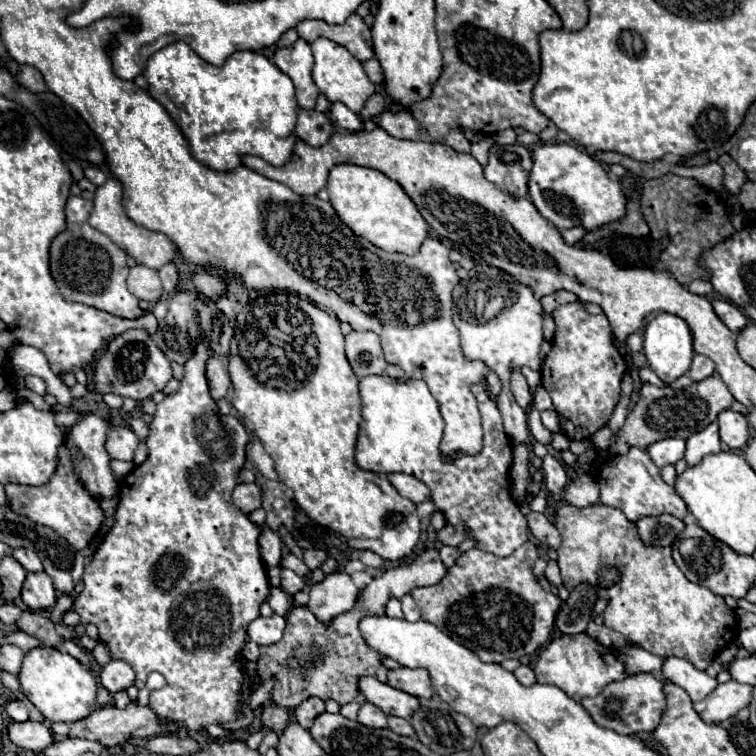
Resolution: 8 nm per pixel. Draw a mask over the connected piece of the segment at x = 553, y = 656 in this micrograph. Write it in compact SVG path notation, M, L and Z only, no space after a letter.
M578 633L572 637L562 635L558 639L552 639L540 651L538 661L534 665L534 673L538 683L556 685L574 701L582 701L584 697L596 697L602 691L602 685L608 685L610 681L618 681L630 675L620 657L614 653L614 649L600 645L586 633Z

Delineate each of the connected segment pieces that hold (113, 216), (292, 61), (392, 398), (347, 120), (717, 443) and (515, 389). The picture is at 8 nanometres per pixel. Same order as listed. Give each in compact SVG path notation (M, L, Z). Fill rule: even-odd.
M114 177L106 179L104 185L100 185L96 189L96 195L94 195L94 211L92 211L92 217L90 217L90 225L98 231L102 231L104 235L108 235L116 245L120 245L120 249L124 249L124 253L132 255L136 259L136 263L142 263L150 269L160 269L162 265L170 263L172 257L174 257L174 245L172 241L160 233L160 231L150 231L142 225L136 225L126 213L124 213L124 207L122 207L122 183Z
M298 39L294 45L278 49L274 53L274 63L278 65L280 71L284 71L294 87L296 87L296 97L298 105L302 109L314 109L316 97L318 97L318 87L312 81L312 51L310 45L304 39Z
M368 375L360 379L360 397L362 397L362 423L360 423L358 443L356 443L356 465L360 469L374 471L374 473L414 475L416 479L428 485L428 489L432 491L432 501L446 515L446 521L452 525L458 525L458 521L462 521L470 537L474 537L478 541L476 545L484 547L484 551L490 551L498 557L508 557L514 553L514 549L518 549L524 541L528 541L526 517L520 513L518 505L510 497L510 485L508 485L508 473L512 465L510 439L504 433L504 425L496 401L490 399L486 389L484 389L484 449L478 455L458 455L452 461L446 461L440 455L438 445L440 445L444 421L440 417L438 403L424 381L416 381L416 379L398 381L388 375Z
M332 103L328 117L336 129L344 129L344 131L360 131L362 129L360 117L354 111L350 111L344 103Z
M718 421L710 423L704 431L694 433L688 441L686 441L686 461L688 465L696 465L704 455L708 453L718 453L722 451L722 441L718 435Z
M514 371L512 377L510 377L510 389L514 393L514 399L516 403L526 409L530 405L530 391L528 391L528 383L524 379L524 375L520 371Z

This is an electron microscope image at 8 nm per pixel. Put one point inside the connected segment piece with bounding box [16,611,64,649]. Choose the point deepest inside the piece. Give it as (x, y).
(38, 626)

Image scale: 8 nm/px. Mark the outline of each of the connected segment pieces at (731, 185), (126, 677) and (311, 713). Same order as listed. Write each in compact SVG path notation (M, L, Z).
M722 153L716 161L718 161L718 163L722 165L722 169L724 169L724 181L722 181L724 189L726 189L730 195L740 193L740 187L746 183L746 173L744 173L744 171L734 163L734 159L732 159L730 155L726 155L726 153Z
M110 661L102 673L100 673L100 683L106 687L110 693L128 689L134 683L134 671L128 663L124 661Z
M310 697L308 701L304 701L302 705L298 705L296 709L294 709L294 719L302 725L302 727L310 727L312 725L312 721L318 717L318 715L322 715L326 709L324 709L324 701L320 701L320 699L316 699L316 697Z

